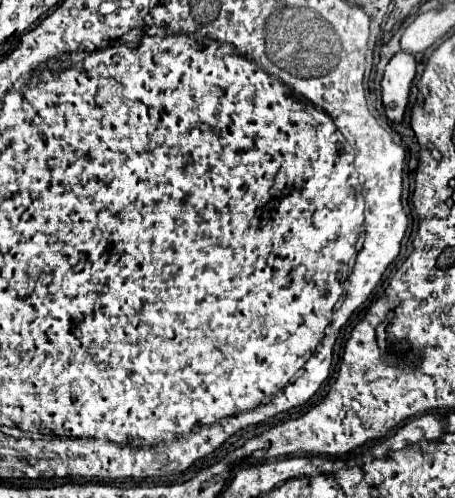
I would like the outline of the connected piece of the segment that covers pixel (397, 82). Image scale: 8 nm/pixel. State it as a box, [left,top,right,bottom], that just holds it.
[382,50,416,122]

